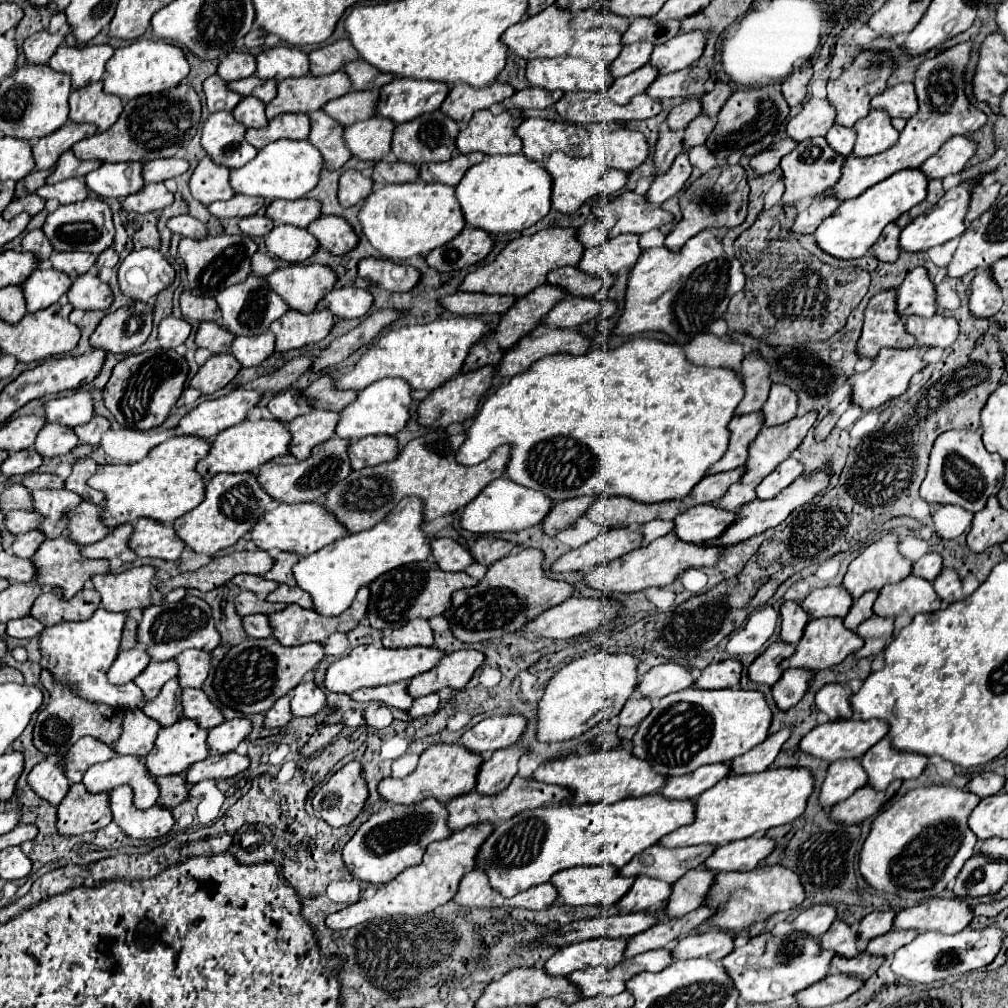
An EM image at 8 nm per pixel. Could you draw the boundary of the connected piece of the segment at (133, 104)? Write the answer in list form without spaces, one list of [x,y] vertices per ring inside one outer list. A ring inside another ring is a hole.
[[[178,85],[178,87],[162,91],[158,95],[142,95],[140,99],[132,99],[124,105],[122,115],[108,131],[96,133],[88,139],[78,141],[72,147],[74,153],[66,151],[58,159],[54,173],[46,179],[46,183],[52,185],[52,183],[58,183],[58,181],[64,181],[70,177],[86,175],[100,165],[98,161],[102,161],[102,163],[122,163],[122,161],[148,163],[152,159],[174,157],[178,153],[178,149],[184,145],[184,141],[188,141],[196,135],[198,125],[200,125],[200,113],[202,113],[200,99],[198,99],[196,91],[188,85]],[[90,159],[98,159],[98,161],[90,161]]]

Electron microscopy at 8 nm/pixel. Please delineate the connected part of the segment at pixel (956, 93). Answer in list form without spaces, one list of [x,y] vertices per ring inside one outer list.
[[[972,41],[958,43],[950,49],[940,51],[932,59],[924,59],[914,77],[916,85],[916,95],[918,95],[918,113],[908,119],[906,127],[900,133],[900,139],[890,151],[872,155],[872,157],[848,157],[844,167],[842,167],[842,179],[830,189],[830,195],[850,199],[856,197],[858,193],[864,193],[868,187],[876,185],[878,181],[884,181],[892,173],[908,167],[920,167],[928,157],[932,157],[940,147],[942,141],[946,141],[952,135],[966,135],[976,129],[980,129],[986,123],[986,113],[976,109],[968,97],[966,97],[966,81],[964,81],[964,71],[970,61],[970,51],[972,51]]]

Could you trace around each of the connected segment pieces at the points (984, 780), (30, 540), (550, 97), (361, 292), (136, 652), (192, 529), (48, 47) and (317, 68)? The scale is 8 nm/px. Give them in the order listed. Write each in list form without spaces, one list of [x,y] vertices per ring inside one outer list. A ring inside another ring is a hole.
[[[980,773],[966,785],[966,789],[976,793],[978,797],[996,795],[1002,791],[1002,787],[1004,787],[1004,777],[998,773]]]
[[[34,529],[34,531],[28,531],[24,535],[18,535],[16,541],[14,541],[14,545],[12,545],[12,549],[14,549],[14,553],[18,557],[32,559],[34,551],[38,551],[38,547],[40,547],[40,543],[44,539],[46,539],[46,535],[42,531],[38,531],[38,529]]]
[[[528,87],[516,91],[512,97],[502,101],[504,109],[546,109],[552,107],[564,93],[562,91],[546,91],[540,87]]]
[[[342,287],[332,289],[322,301],[320,307],[332,311],[338,319],[354,319],[364,317],[372,305],[372,295],[366,289],[354,289],[354,287]]]
[[[134,647],[130,651],[120,651],[114,665],[108,669],[108,681],[114,685],[124,685],[134,681],[150,663],[144,647]]]
[[[256,471],[218,473],[206,483],[206,499],[196,509],[178,517],[174,521],[174,529],[192,551],[212,557],[216,551],[226,549],[244,537],[266,513],[270,503],[272,499],[260,485]]]
[[[64,25],[60,29],[60,33],[54,33],[54,35],[50,35],[48,31],[40,31],[40,33],[30,35],[22,43],[22,53],[24,53],[26,61],[32,63],[32,65],[48,63],[50,55],[54,55],[54,51],[60,47],[66,33],[68,33],[68,25]]]
[[[340,39],[334,41],[330,45],[318,47],[314,51],[308,53],[308,61],[310,61],[310,75],[320,77],[320,75],[330,75],[334,71],[340,71],[346,63],[358,59],[358,55],[354,55],[354,47],[350,47],[348,39]],[[322,61],[332,61],[322,65]]]

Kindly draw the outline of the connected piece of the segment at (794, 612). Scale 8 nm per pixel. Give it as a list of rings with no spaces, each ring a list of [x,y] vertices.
[[[786,601],[780,609],[780,641],[782,643],[798,643],[802,637],[802,631],[808,623],[808,615],[802,611],[798,603]]]

